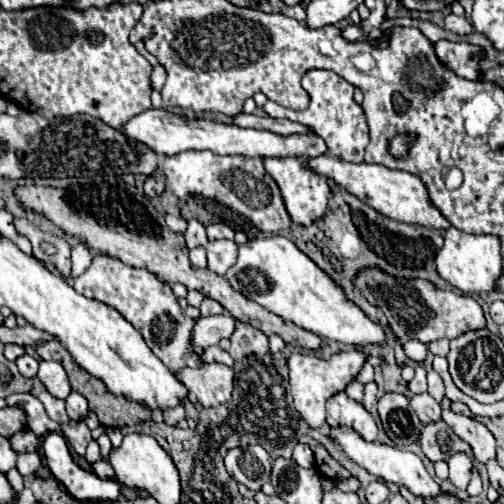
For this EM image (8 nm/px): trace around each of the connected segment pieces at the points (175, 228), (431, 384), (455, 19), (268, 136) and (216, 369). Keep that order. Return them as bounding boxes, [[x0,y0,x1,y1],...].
[[162,212,188,232],[428,370,444,400],[444,14,474,34],[122,108,328,160],[176,362,234,408]]

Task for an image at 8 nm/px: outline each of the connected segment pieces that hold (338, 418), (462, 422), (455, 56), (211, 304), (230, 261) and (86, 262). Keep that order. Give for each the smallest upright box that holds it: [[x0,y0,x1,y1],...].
[[326,392,376,442],[442,410,496,464],[434,40,484,80],[200,298,224,316],[206,240,238,276],[72,244,92,276]]

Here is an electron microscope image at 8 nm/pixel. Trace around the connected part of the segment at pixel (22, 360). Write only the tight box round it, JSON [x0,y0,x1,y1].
[16,354,38,378]

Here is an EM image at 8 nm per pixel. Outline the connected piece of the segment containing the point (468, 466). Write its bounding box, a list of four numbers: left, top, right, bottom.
[448,454,472,490]

